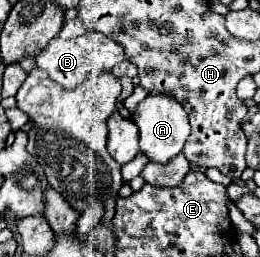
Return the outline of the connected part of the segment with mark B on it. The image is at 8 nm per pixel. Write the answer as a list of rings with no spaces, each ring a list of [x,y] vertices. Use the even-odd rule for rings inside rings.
[[[87,32],[83,36],[77,36],[73,40],[63,40],[59,36],[55,36],[37,56],[35,62],[41,70],[45,70],[49,74],[51,80],[55,80],[57,84],[65,86],[65,88],[75,88],[77,84],[83,82],[83,78],[87,74],[99,74],[99,72],[109,72],[115,64],[119,64],[125,58],[123,48],[107,38],[101,32]]]

